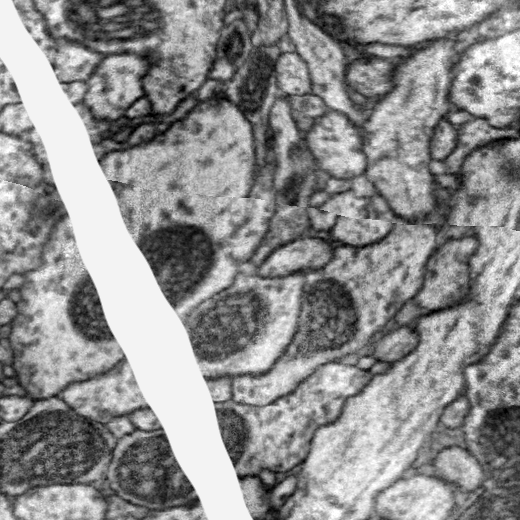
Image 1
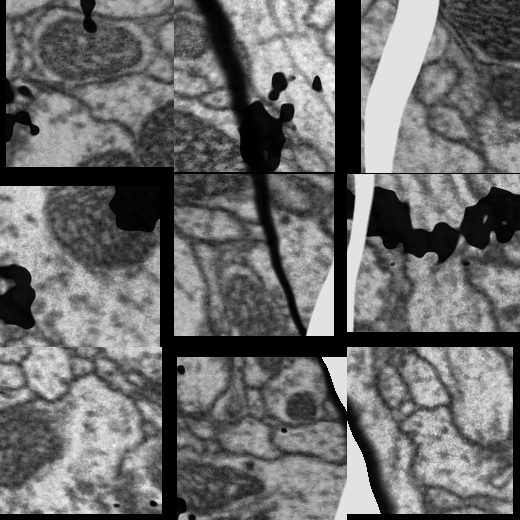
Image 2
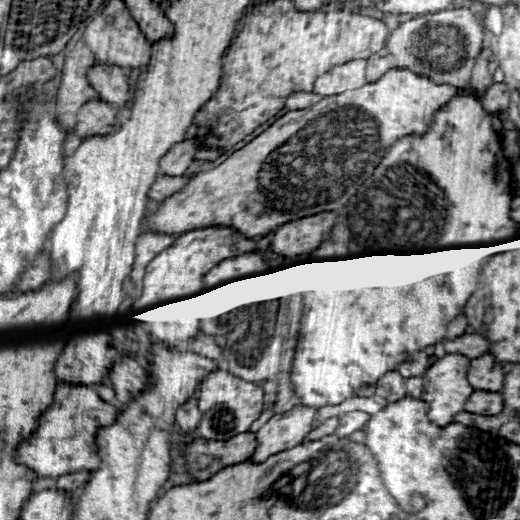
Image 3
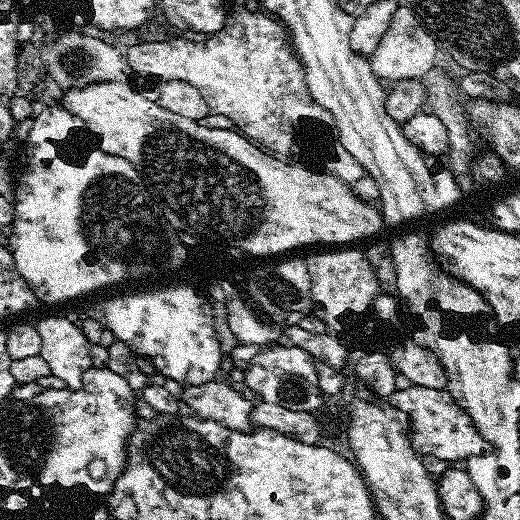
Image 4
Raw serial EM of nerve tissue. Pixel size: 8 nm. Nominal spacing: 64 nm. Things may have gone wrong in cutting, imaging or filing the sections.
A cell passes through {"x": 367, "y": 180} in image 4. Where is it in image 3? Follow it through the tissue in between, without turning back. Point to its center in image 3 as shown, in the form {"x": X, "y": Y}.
{"x": 165, "y": 186}

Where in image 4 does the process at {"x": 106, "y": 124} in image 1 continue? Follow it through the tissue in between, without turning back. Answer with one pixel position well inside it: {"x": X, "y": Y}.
{"x": 22, "y": 340}

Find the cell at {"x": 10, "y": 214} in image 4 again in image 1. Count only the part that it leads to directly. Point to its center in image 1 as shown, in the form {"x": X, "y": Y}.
{"x": 6, "y": 310}

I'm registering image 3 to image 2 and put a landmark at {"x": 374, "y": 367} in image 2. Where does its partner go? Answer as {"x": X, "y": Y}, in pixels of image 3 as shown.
{"x": 140, "y": 362}

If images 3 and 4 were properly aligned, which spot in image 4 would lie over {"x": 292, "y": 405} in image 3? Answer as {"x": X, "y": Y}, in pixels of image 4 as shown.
{"x": 221, "y": 382}

